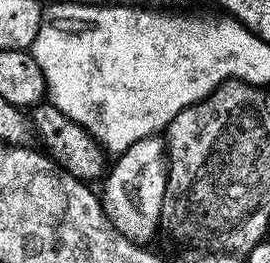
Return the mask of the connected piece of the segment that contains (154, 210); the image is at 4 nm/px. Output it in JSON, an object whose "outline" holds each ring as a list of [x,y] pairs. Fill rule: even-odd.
{"outline":[[[156,136],[129,144],[125,152],[114,159],[109,173],[102,179],[101,201],[105,216],[129,240],[140,244],[150,243],[150,238],[161,228],[165,184],[167,183],[167,144]]]}

